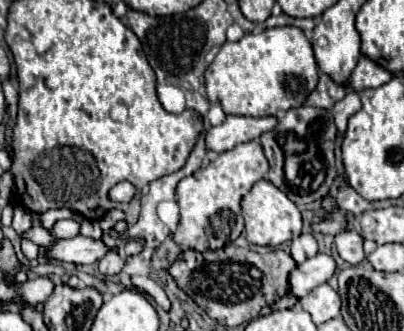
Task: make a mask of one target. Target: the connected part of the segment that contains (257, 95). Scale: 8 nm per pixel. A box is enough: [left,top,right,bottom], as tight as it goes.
[204,26,318,118]

